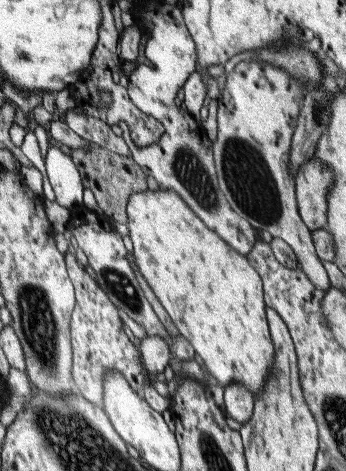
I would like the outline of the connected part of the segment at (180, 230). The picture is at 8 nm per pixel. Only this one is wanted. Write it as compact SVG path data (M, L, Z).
M145 190L133 194L127 202L127 228L127 244L133 250L133 260L139 274L153 290L155 300L175 324L179 334L199 356L205 376L215 378L221 388L227 388L229 384L239 384L247 388L253 398L259 396L271 376L275 364L275 348L265 318L263 286L257 272L247 264L249 260L227 248L227 244L219 236L215 236L215 232L207 228L175 192Z

